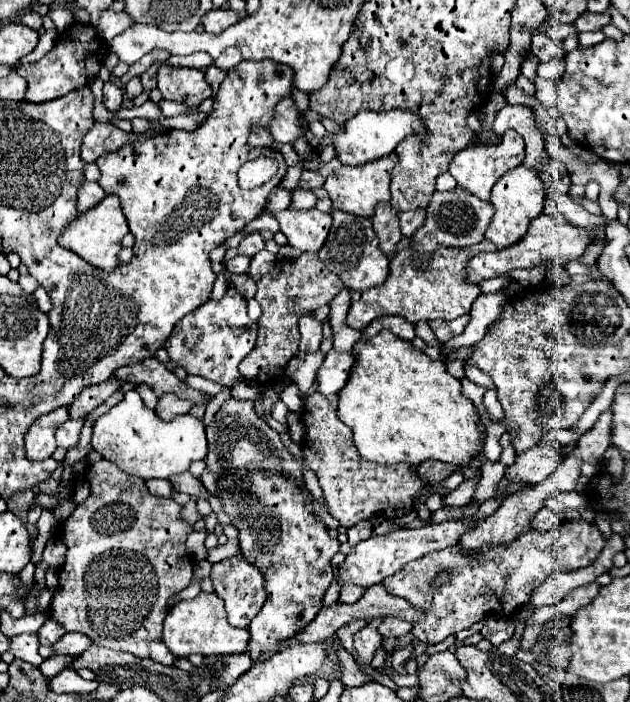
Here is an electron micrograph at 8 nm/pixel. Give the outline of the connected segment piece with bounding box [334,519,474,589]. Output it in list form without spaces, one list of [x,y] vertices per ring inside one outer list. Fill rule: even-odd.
[[[450,519],[450,521],[438,523],[438,525],[432,523],[422,529],[396,529],[386,535],[372,535],[370,539],[360,541],[356,547],[352,547],[350,553],[346,555],[344,563],[334,569],[336,581],[340,587],[342,585],[358,585],[362,589],[366,589],[374,583],[382,583],[386,577],[400,571],[402,565],[406,565],[426,553],[454,547],[458,543],[458,539],[466,533],[466,525],[474,527],[474,521],[472,519]]]

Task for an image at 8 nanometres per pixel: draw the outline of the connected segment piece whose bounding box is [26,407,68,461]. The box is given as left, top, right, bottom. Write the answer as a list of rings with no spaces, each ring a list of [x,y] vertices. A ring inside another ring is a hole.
[[[58,407],[52,413],[40,417],[26,433],[26,457],[30,461],[44,461],[52,457],[56,449],[54,431],[68,419],[68,407]]]

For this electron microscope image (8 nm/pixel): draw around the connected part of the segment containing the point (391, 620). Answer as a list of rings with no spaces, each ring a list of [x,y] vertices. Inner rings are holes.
[[[386,617],[386,619],[382,621],[382,625],[378,627],[378,631],[380,631],[380,635],[382,635],[384,639],[388,639],[388,637],[402,637],[402,635],[406,635],[410,629],[412,629],[412,623],[400,621],[400,619],[396,619],[396,617]]]

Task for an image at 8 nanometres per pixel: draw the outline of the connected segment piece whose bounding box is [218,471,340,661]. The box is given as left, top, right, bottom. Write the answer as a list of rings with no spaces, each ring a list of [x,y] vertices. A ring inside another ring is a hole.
[[[236,471],[224,475],[218,483],[224,513],[234,519],[234,527],[240,533],[240,553],[266,573],[264,587],[268,597],[248,627],[248,655],[252,661],[258,661],[262,653],[288,641],[316,617],[322,607],[322,597],[334,579],[330,559],[338,553],[340,543],[328,537],[312,505],[284,475]]]

